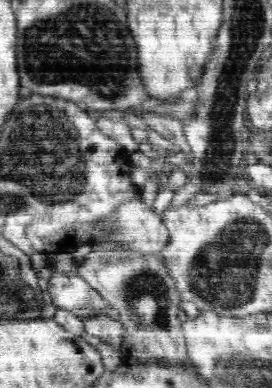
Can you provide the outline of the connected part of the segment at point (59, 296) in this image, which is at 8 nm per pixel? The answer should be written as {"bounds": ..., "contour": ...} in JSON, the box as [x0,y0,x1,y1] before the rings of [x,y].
{"bounds":[48,272,108,319],"contour":[[[53,272],[48,282],[48,292],[54,304],[59,309],[68,310],[79,318],[88,319],[90,316],[105,314],[108,302],[89,286],[88,281],[81,275]]]}

